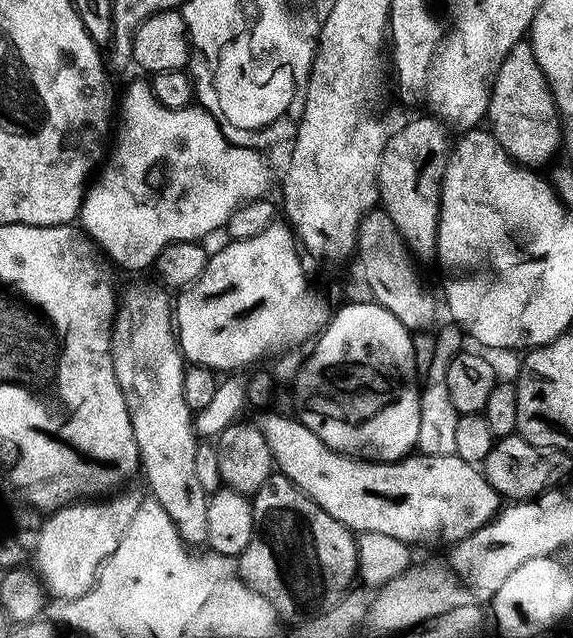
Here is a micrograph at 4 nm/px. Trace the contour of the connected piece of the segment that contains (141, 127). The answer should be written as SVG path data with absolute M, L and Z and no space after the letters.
M146 79L133 81L124 90L123 96L121 92L113 147L102 165L103 173L102 168L98 173L99 181L97 176L88 187L78 215L78 219L83 220L82 231L99 245L112 265L150 269L165 246L182 240L202 241L202 236L218 228L220 231L233 210L246 200L268 195L271 168L263 161L262 154L251 148L242 148L239 144L230 144L226 134L224 125L206 107L165 107L155 99L155 91Z

